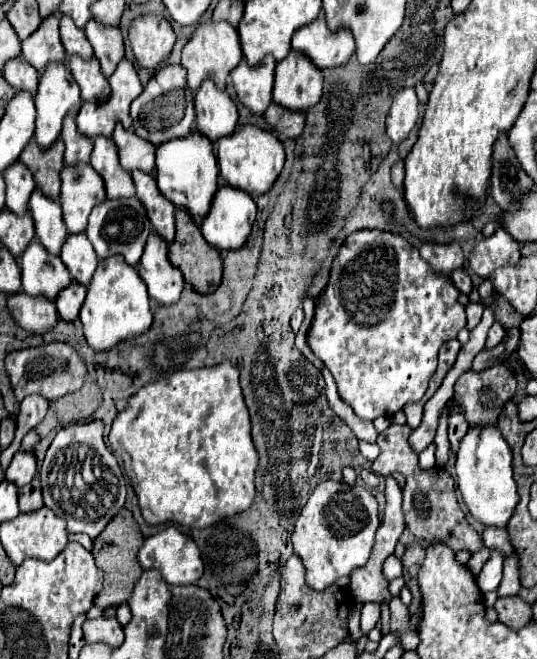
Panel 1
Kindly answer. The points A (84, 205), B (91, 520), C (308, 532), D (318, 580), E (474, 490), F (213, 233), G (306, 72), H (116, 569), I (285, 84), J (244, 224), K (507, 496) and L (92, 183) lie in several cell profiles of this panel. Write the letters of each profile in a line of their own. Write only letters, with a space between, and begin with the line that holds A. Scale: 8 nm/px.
A L
B
C D
E K
F J
G I
H

